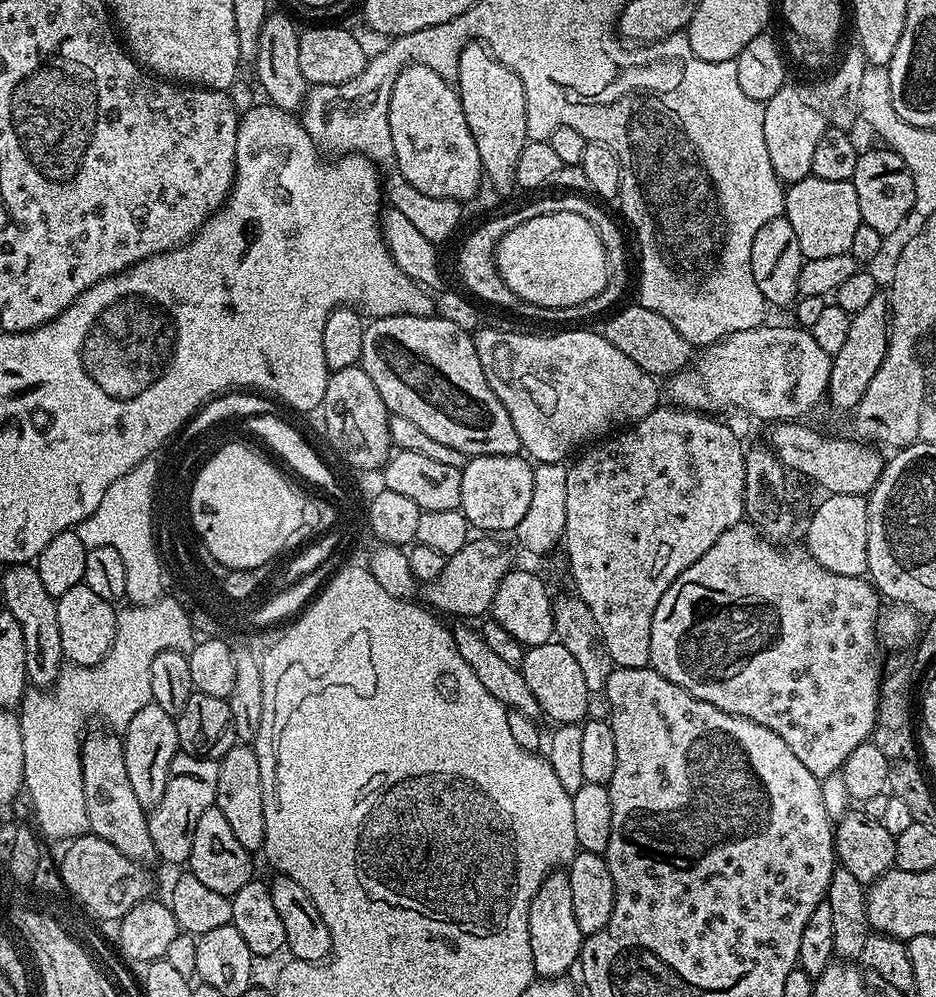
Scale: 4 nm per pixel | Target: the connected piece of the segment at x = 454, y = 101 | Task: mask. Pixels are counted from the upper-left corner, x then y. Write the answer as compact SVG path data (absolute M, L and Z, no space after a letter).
M409 64L398 74L390 94L390 138L395 171L406 178L414 190L422 190L422 194L467 202L479 190L480 180L482 184L485 179L482 158L478 154L478 146L474 146L474 134L470 134L466 114L462 114L459 91L430 66Z

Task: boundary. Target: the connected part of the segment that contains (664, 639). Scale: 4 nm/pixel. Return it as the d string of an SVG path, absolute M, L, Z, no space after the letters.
M741 522L730 526L730 530L726 530L726 534L722 534L722 538L718 538L718 542L714 542L714 546L710 546L710 550L706 550L706 554L702 554L702 558L698 558L698 562L694 562L686 570L682 570L682 574L673 582L670 590L666 590L666 594L662 594L662 602L658 602L658 610L654 610L654 618L650 626L650 664L658 674L662 674L670 682L682 686L691 696L697 696L702 702L710 702L714 706L718 706L718 710L741 716L750 722L758 722L758 726L766 726L766 730L774 730L774 734L778 734L778 738L782 738L782 742L786 742L786 746L790 746L790 751L801 760L802 766L806 766L806 770L810 770L810 774L814 774L816 779L821 781L828 776L837 775L841 766L846 762L846 758L850 758L850 754L857 746L869 743L871 734L876 728L876 711L879 706L882 683L882 671L880 672L880 664L876 661L876 648L878 649L877 621L882 613L882 597L864 576L834 574L830 570L826 570L826 566L819 564L809 554L807 547L788 548L785 552L780 548L783 547L777 546L767 536L763 536L753 524Z

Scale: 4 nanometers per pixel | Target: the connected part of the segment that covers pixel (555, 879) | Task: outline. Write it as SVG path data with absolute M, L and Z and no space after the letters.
M554 871L542 882L542 886L530 902L528 929L537 977L564 978L569 975L568 971L571 968L573 971L577 967L580 946L585 936L578 930L578 922L574 918L574 901L570 894L567 871Z

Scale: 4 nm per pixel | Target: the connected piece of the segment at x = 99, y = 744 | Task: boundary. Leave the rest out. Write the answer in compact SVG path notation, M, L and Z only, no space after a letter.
M89 731L80 746L80 761L84 766L82 780L86 794L86 814L91 835L110 842L110 846L114 846L114 850L122 850L126 858L141 862L155 861L156 847L154 838L150 838L149 813L142 802L138 802L134 786L130 786L130 777L126 774L124 741L115 731L103 731Z

